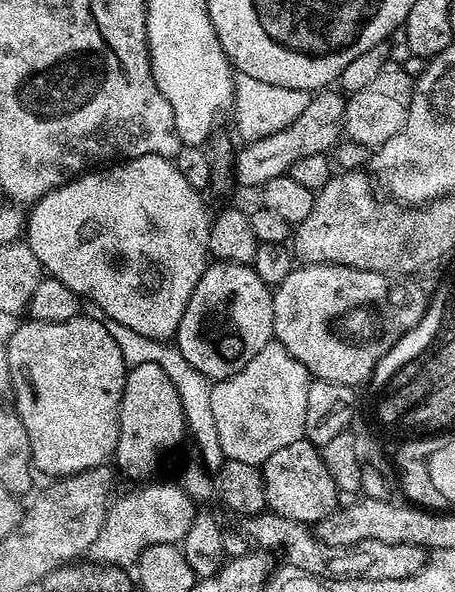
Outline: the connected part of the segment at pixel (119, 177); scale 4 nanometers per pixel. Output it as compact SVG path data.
M150 154L119 160L106 168L95 168L80 177L73 178L64 186L58 186L52 194L37 199L30 207L31 215L28 213L25 218L25 241L29 248L33 248L33 256L37 256L37 260L50 277L61 280L65 288L73 288L73 292L78 294L80 299L87 301L88 298L100 310L98 313L104 319L112 318L117 320L117 324L125 324L125 328L133 328L133 332L141 332L141 336L149 336L153 340L166 343L167 338L174 339L178 335L181 316L185 316L185 304L189 304L189 296L193 296L197 280L201 280L209 265L207 245L213 218L210 213L207 215L203 197L200 191L193 188L193 184L185 181L185 176L181 176L181 172L177 172L172 159Z

